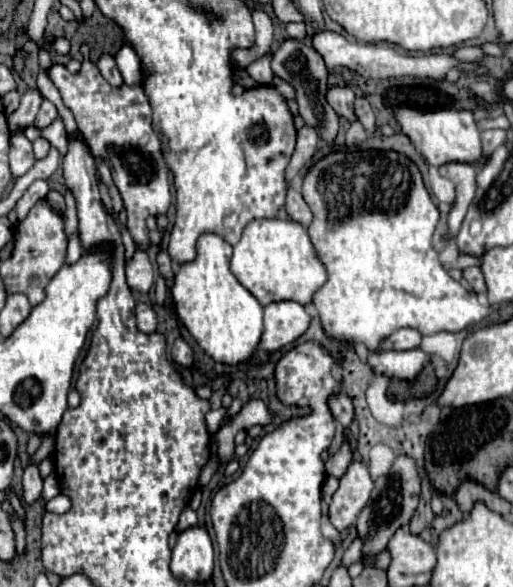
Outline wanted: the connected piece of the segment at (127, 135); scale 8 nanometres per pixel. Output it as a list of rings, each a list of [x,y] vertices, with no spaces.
[[[84,61],[76,75],[72,75],[64,65],[52,65],[50,79],[58,87],[64,105],[74,113],[92,155],[100,157],[110,167],[112,181],[124,199],[128,231],[134,237],[134,243],[148,249],[146,219],[168,211],[170,189],[168,167],[162,159],[160,139],[152,129],[152,109],[144,95],[144,87],[112,87],[90,61]]]

